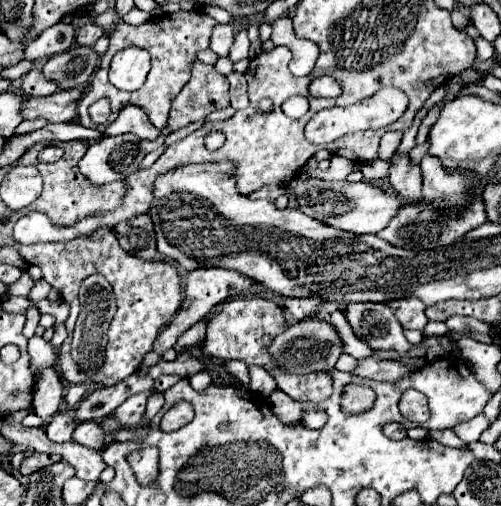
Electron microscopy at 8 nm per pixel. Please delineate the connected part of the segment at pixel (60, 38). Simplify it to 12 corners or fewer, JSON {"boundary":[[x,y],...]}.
{"boundary":[[59,22],[31,40],[23,58],[37,62],[69,50],[73,24]]}

